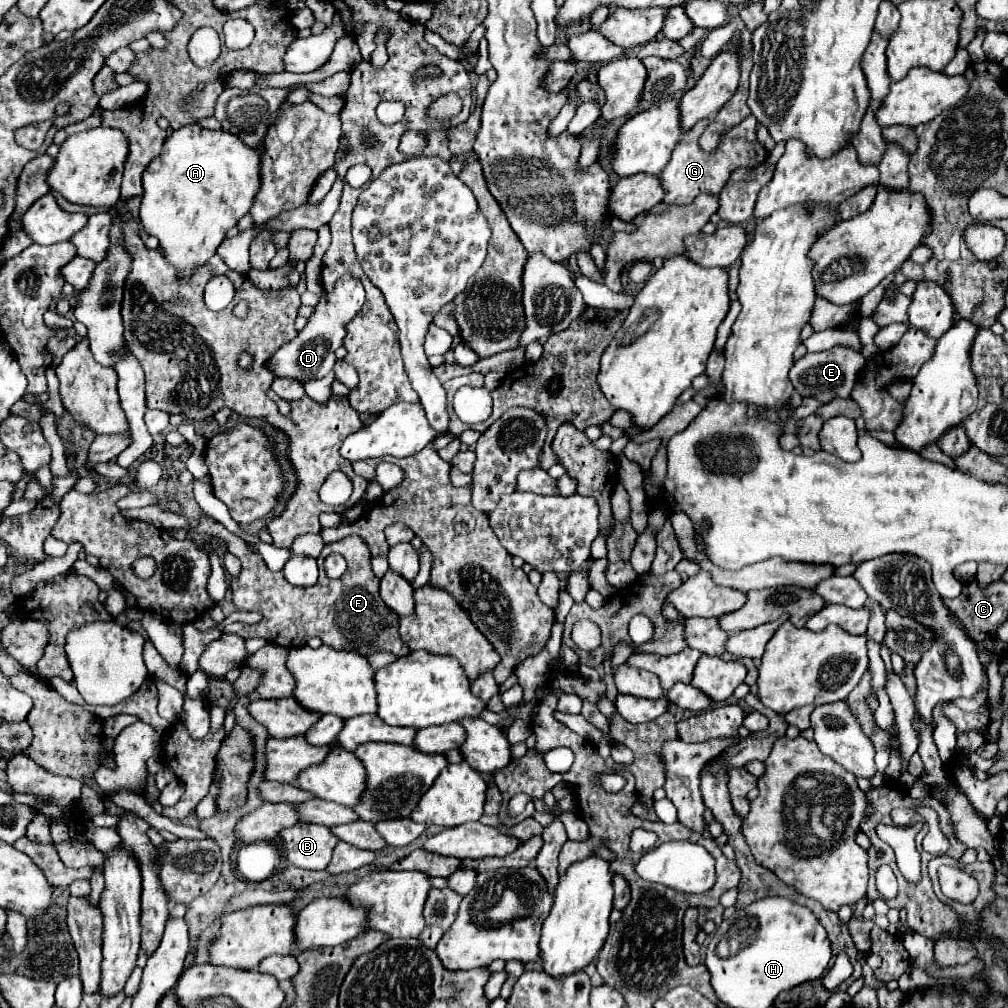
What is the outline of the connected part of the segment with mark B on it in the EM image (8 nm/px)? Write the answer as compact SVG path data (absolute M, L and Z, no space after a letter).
M297 823L279 833L285 857L301 869L325 869L339 843L331 829L315 823Z

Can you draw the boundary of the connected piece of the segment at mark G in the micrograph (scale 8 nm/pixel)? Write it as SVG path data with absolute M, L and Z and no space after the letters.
M749 115L749 119L743 119L737 127L731 127L729 131L725 131L725 139L721 139L721 147L717 147L717 151L711 151L711 153L701 151L699 147L699 137L707 129L707 125L709 125L709 119L701 119L699 123L693 125L693 129L683 133L681 141L677 143L671 161L661 173L661 185L667 189L665 203L689 205L699 193L705 193L705 191L719 193L725 187L731 171L739 167L757 167L767 159L767 149L761 147L761 143L755 137L757 119L753 119L753 115Z

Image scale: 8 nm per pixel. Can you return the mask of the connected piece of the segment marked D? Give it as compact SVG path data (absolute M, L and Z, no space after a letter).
M343 275L341 279L335 281L333 291L329 291L329 293L325 291L321 295L321 299L315 305L315 311L309 317L305 329L299 331L299 335L293 341L285 343L269 359L267 367L279 377L293 377L293 379L299 379L299 381L325 377L337 361L335 351L343 345L345 323L349 323L357 315L357 311L363 307L363 303L365 303L365 289L363 289L361 281L355 279L353 275Z

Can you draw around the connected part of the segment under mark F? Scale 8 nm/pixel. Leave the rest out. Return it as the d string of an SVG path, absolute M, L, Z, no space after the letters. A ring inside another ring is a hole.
M229 533L225 541L229 543L229 551L239 557L243 567L239 579L231 581L233 603L243 611L261 613L263 619L251 627L239 623L227 625L223 633L237 633L239 637L263 637L269 643L277 643L281 647L301 647L307 639L319 637L333 649L353 651L363 657L369 657L377 651L391 651L399 657L409 653L409 647L397 633L397 613L391 611L379 597L379 579L371 571L371 553L361 537L353 535L325 545L319 555L319 581L307 589L287 583L281 571L273 573L265 565L265 561L255 551L251 551L237 535ZM331 553L339 553L347 559L347 571L339 579L329 579L325 575L323 561Z

